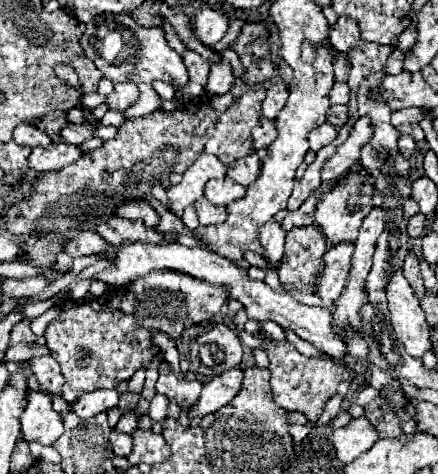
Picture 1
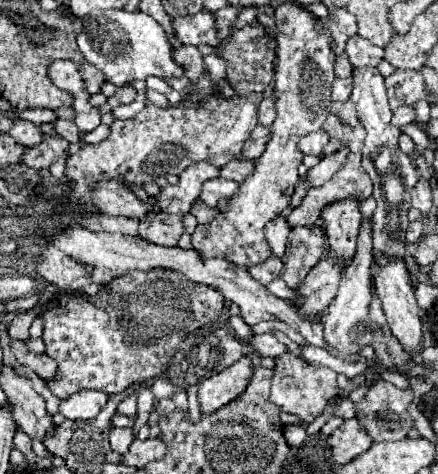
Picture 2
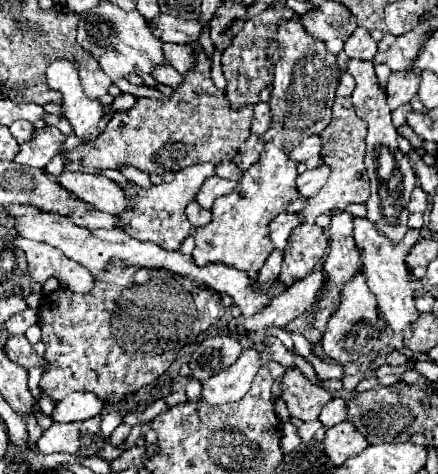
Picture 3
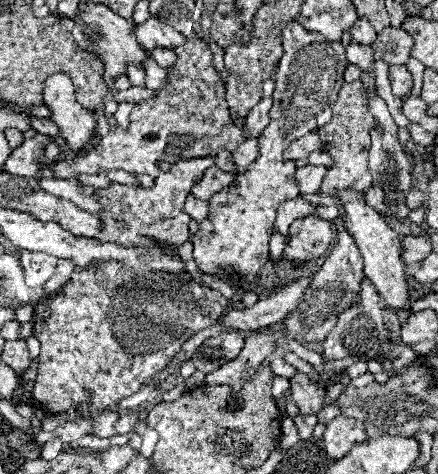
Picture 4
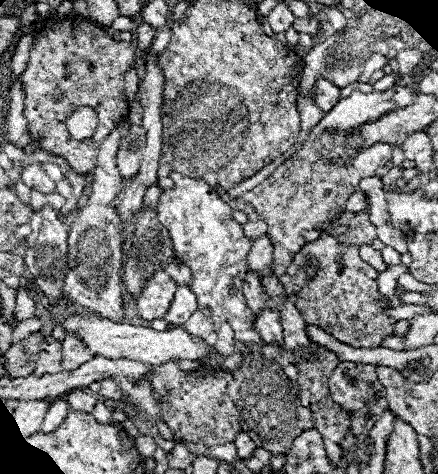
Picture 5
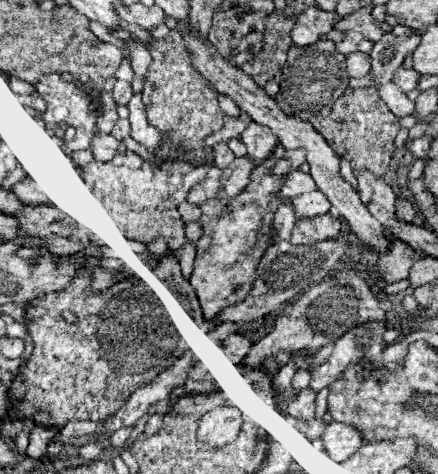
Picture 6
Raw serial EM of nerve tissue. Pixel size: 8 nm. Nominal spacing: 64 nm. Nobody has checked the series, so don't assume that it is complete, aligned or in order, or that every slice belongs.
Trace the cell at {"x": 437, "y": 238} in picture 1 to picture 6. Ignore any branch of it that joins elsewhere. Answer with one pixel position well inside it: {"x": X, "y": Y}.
{"x": 395, "y": 267}

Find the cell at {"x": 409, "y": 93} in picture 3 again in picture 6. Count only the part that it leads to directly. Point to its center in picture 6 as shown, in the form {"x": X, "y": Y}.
{"x": 408, "y": 80}

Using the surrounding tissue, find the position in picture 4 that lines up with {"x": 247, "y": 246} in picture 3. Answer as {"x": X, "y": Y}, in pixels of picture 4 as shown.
{"x": 249, "y": 238}

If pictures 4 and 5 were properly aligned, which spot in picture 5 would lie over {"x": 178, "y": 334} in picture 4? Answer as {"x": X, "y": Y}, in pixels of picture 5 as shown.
{"x": 172, "y": 134}

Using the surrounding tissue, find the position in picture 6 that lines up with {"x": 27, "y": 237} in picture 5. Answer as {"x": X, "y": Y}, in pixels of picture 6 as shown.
{"x": 361, "y": 367}

